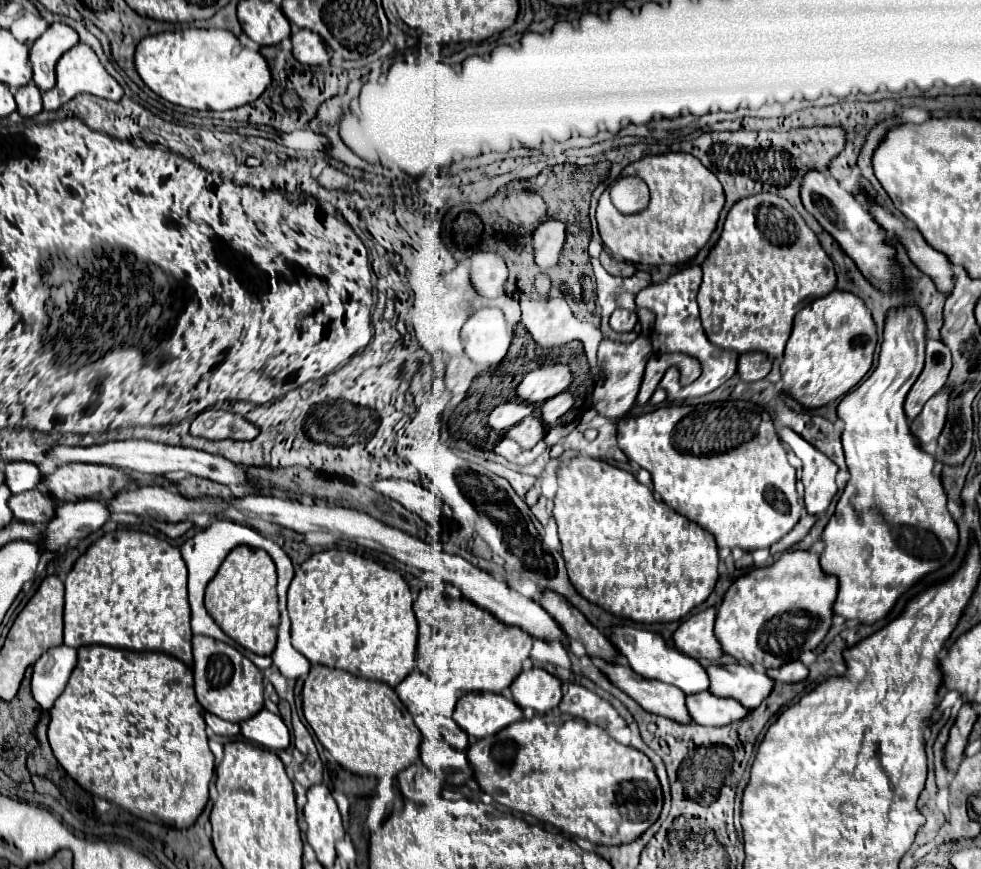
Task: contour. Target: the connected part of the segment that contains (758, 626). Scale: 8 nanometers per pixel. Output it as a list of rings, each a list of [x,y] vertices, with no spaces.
[[[810,550],[784,552],[772,566],[754,568],[742,574],[728,588],[718,614],[718,642],[740,664],[780,668],[796,660],[804,650],[814,650],[830,630],[832,606],[838,592],[838,578],[820,568],[818,556]]]

